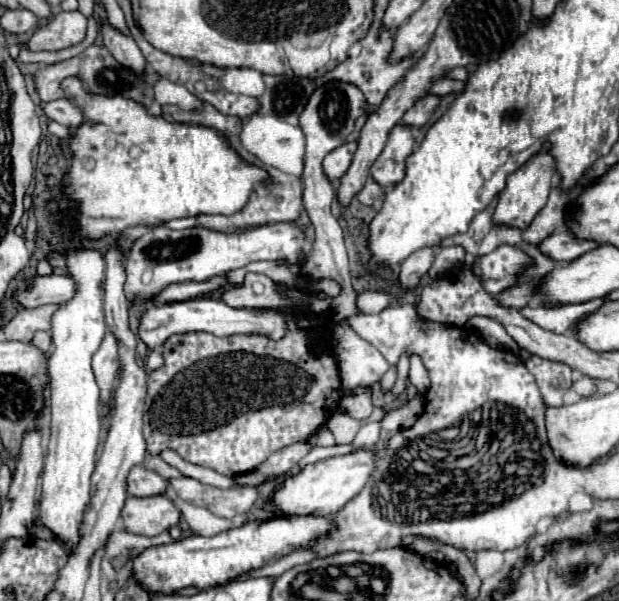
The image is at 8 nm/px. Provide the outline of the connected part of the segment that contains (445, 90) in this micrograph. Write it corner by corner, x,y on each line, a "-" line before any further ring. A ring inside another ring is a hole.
441,77
441,79
437,79
437,81
431,83
429,93
437,95
437,97
443,97
443,95
449,95
453,91
463,91
463,85
465,85
463,81
451,81
451,79

